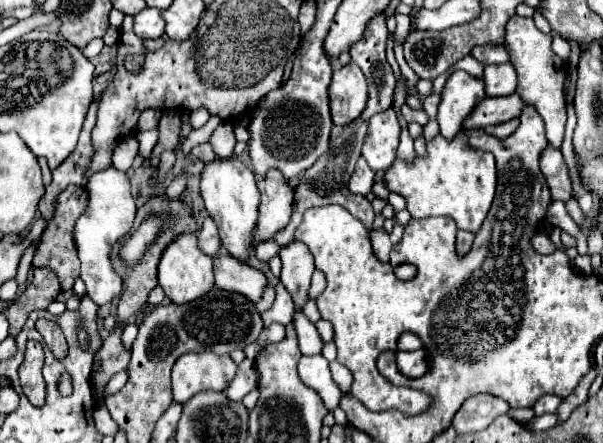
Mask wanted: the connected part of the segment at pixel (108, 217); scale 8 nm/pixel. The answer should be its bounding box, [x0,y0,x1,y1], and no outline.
[74,166,136,306]

